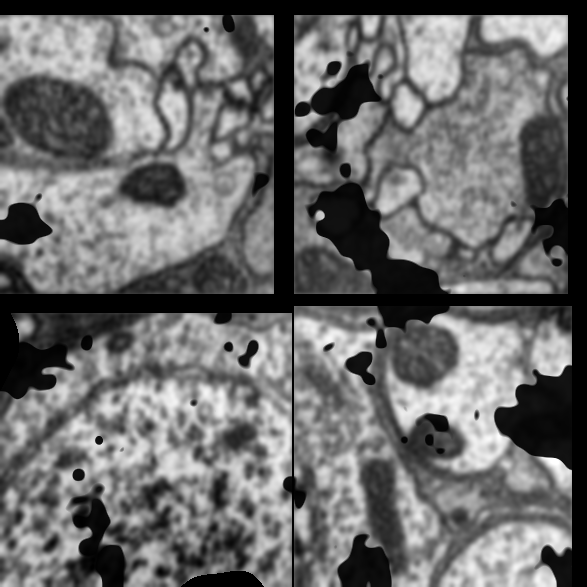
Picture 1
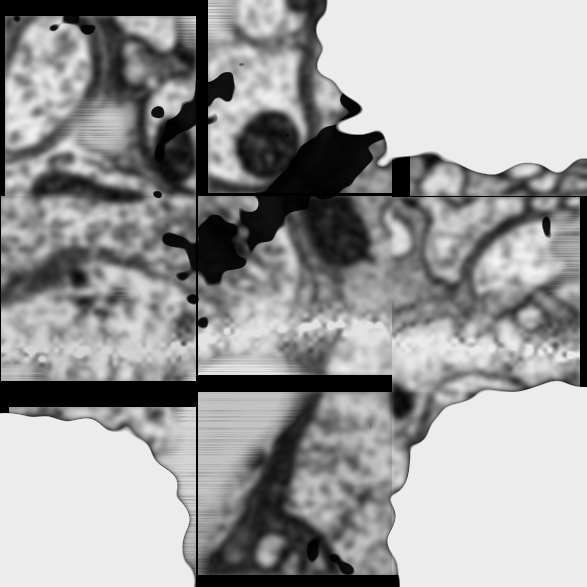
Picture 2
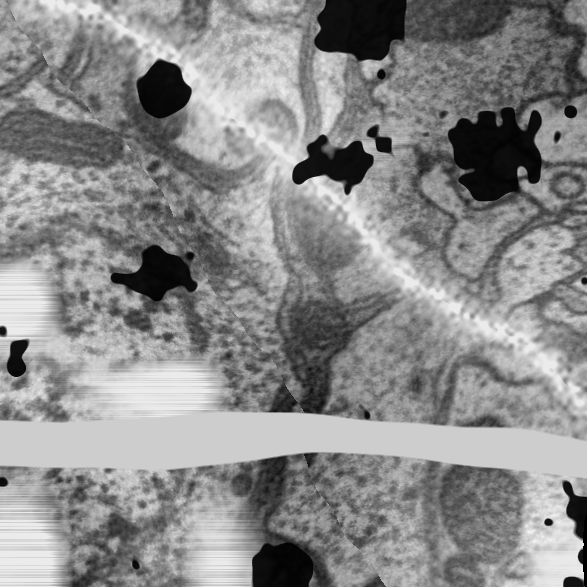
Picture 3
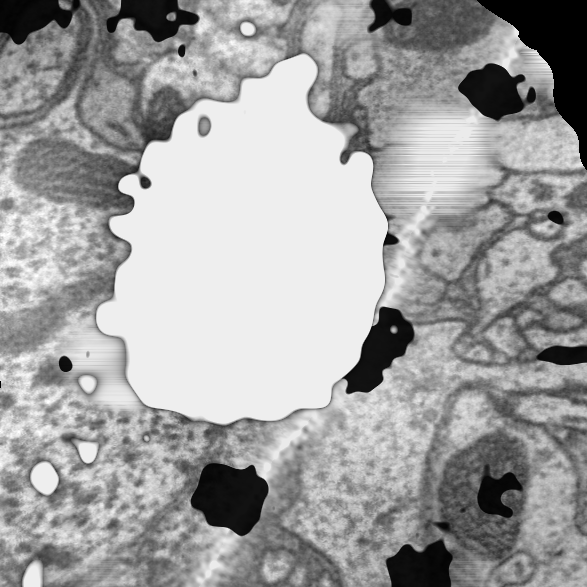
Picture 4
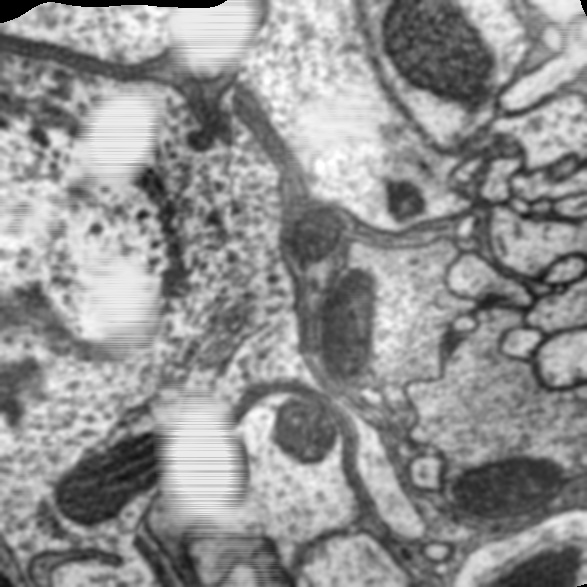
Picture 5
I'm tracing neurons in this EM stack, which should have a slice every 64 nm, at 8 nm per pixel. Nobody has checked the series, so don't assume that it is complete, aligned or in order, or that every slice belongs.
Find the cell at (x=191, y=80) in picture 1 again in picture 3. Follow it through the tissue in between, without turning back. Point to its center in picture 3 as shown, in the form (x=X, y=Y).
(x=586, y=369)

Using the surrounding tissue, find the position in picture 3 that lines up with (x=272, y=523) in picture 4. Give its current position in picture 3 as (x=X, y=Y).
(x=257, y=527)

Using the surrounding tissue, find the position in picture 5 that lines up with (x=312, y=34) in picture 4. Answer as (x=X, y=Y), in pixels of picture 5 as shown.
(x=386, y=512)

